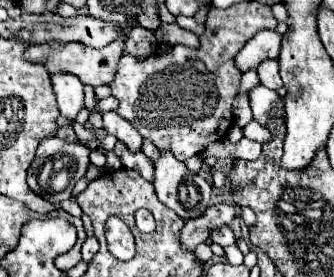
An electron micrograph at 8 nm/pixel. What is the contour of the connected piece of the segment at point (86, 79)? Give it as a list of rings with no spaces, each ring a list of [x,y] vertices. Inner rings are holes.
[[[126,37],[106,45],[104,49],[92,49],[92,47],[82,45],[82,43],[58,43],[58,41],[52,41],[48,45],[46,43],[44,45],[30,45],[28,51],[24,51],[24,59],[32,61],[32,63],[44,63],[44,67],[46,67],[46,61],[48,61],[48,73],[50,75],[64,71],[64,73],[76,75],[84,85],[98,87],[98,85],[108,85],[116,77],[116,65],[118,65],[118,59],[122,57],[124,41],[126,41]]]

